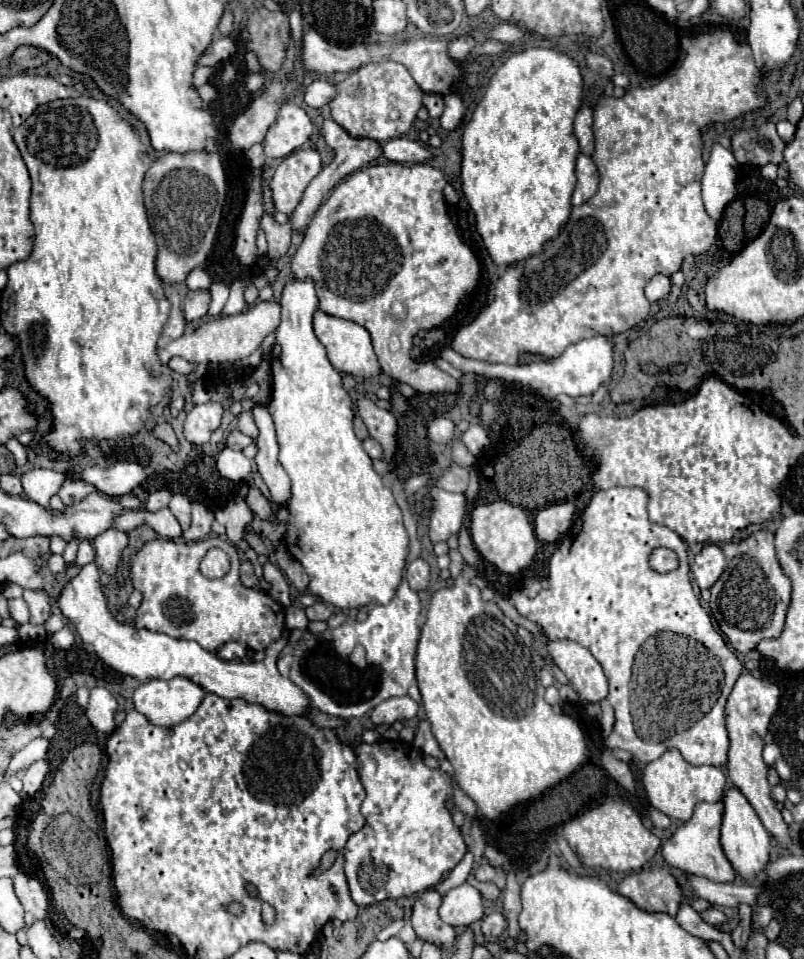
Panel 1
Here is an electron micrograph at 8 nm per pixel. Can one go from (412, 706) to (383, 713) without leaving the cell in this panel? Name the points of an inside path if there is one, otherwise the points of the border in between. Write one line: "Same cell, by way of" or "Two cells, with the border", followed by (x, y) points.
Same cell, by way of (392, 703)

